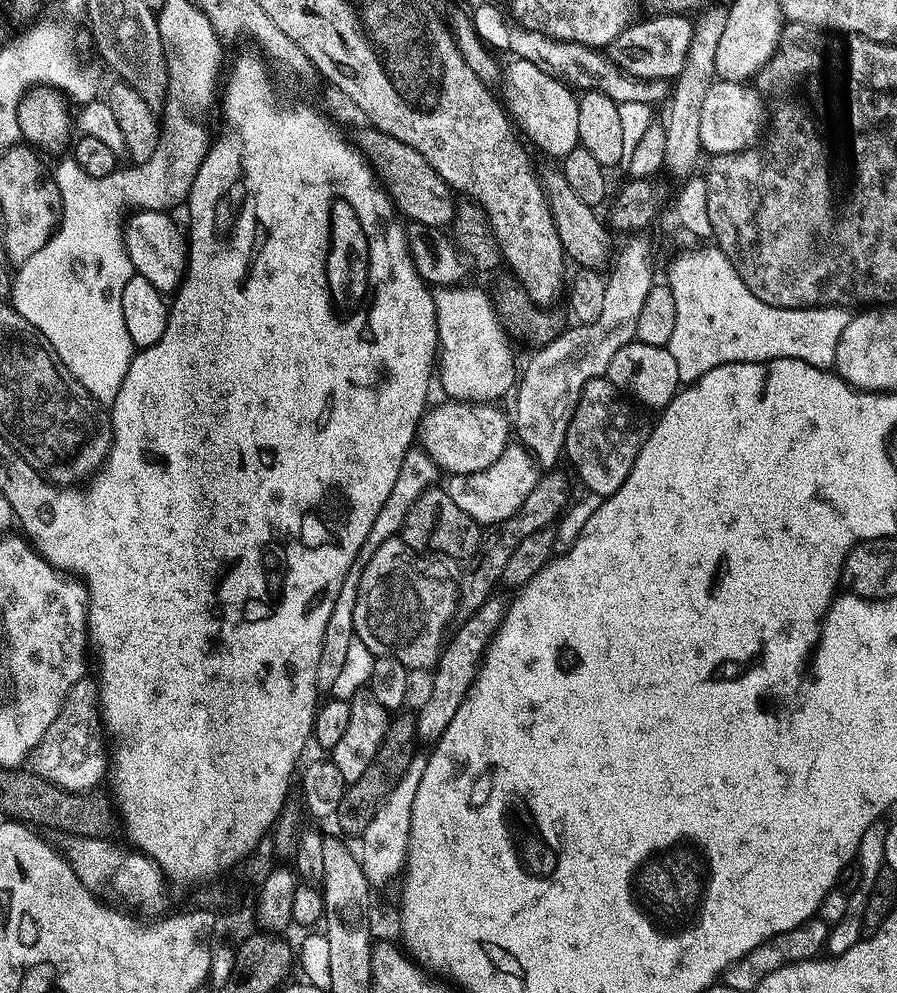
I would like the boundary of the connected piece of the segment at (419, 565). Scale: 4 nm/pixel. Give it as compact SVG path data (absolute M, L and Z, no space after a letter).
M393 538L382 542L374 550L374 558L360 571L354 602L355 639L361 640L375 657L393 656L409 670L432 670L446 643L448 623L457 612L457 561L416 552L404 540Z

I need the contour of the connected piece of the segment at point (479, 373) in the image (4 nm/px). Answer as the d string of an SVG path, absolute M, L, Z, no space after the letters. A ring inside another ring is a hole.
M440 286L433 291L438 341L438 384L444 387L445 397L456 402L496 402L499 396L513 391L518 380L518 364L512 353L514 347L495 307L493 299L480 288Z

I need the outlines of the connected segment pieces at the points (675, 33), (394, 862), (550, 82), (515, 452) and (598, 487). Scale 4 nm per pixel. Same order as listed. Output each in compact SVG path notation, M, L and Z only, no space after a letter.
M666 15L635 21L620 32L618 38L606 48L607 56L623 72L640 80L672 80L685 66L689 52L690 38L693 37L693 21L687 15Z
M417 754L406 766L406 774L386 794L386 802L378 806L378 814L374 814L374 819L370 826L358 838L358 855L362 874L366 874L366 882L373 890L380 890L383 884L388 884L392 879L399 877L404 870L404 863L408 857L408 843L410 842L410 814L414 810L414 794L418 794L418 784L422 782L422 770L428 761L427 755Z
M515 58L503 65L504 96L502 103L515 127L525 137L529 136L548 156L562 158L570 154L570 150L578 147L579 99L577 93L568 85L550 78L550 74L542 74L534 62L526 62Z
M512 442L506 450L502 450L498 462L481 472L471 472L469 476L452 476L449 484L446 484L446 490L450 498L454 498L454 502L466 510L466 514L475 518L477 524L495 526L511 518L520 509L526 494L534 490L540 478L535 459L519 443Z
M606 378L586 382L582 399L574 410L574 418L566 430L564 456L572 459L580 480L591 495L607 498L616 493L630 478L634 462L650 431L650 420L620 389Z

